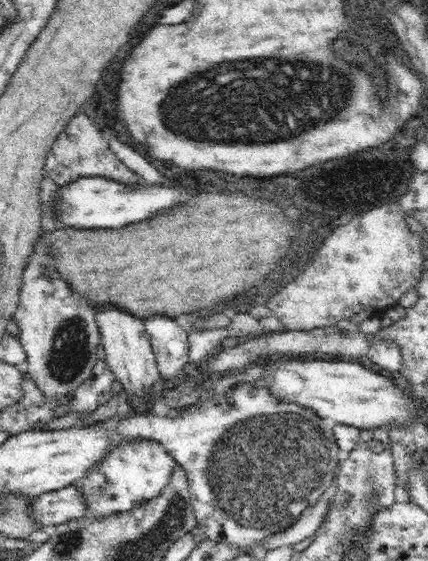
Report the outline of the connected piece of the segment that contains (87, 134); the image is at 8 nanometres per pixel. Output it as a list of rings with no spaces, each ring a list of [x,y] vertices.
[[[81,110],[68,124],[67,129],[58,135],[52,148],[46,157],[44,173],[57,186],[76,181],[81,177],[101,177],[108,181],[118,183],[121,187],[138,190],[143,187],[143,181],[139,178],[139,173],[127,167],[121,159],[113,155],[107,142],[103,140],[102,131],[97,128],[97,124]]]

